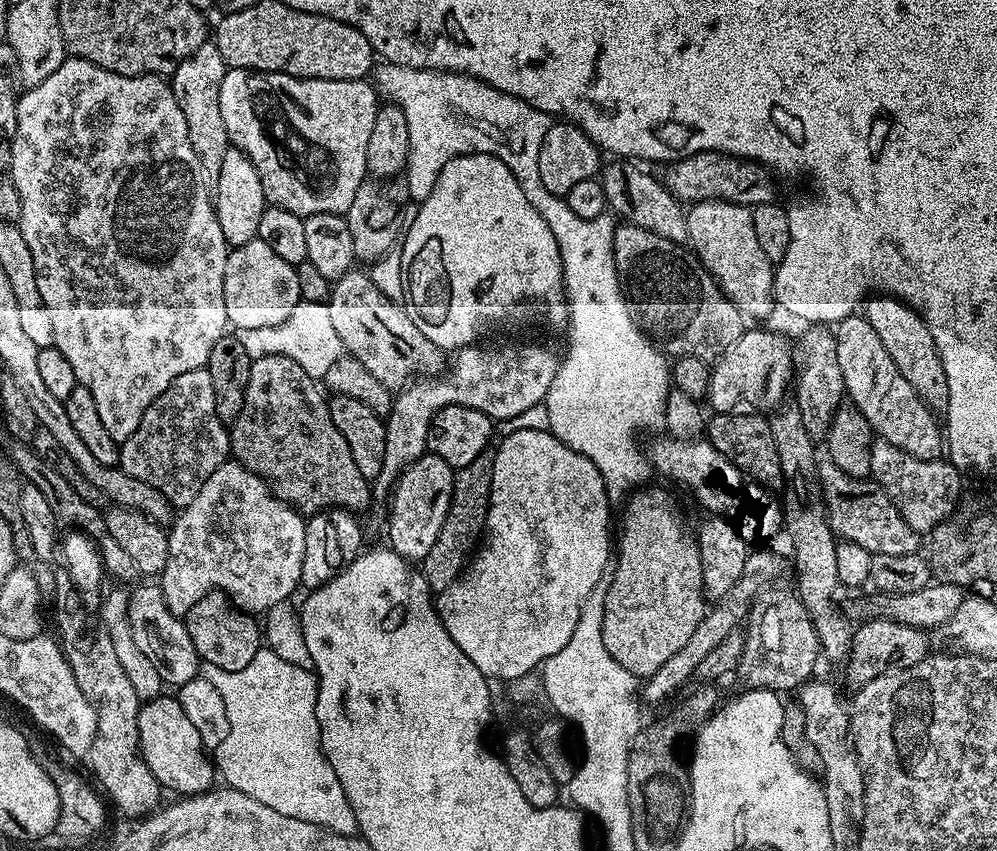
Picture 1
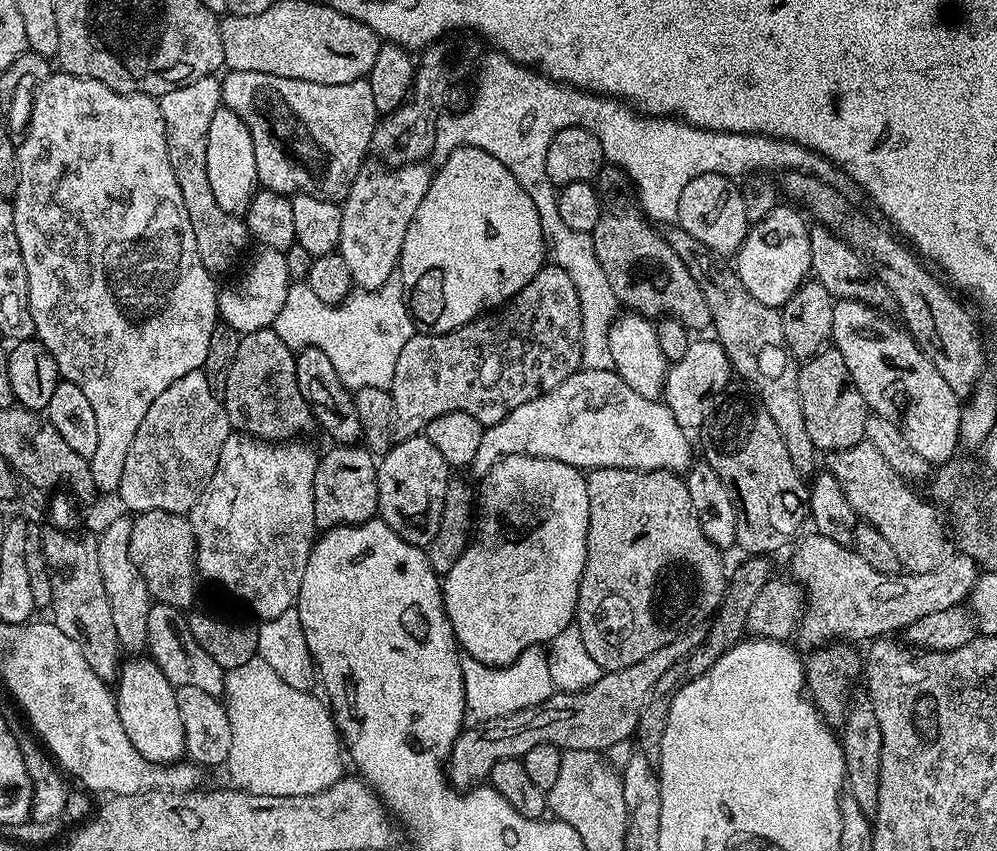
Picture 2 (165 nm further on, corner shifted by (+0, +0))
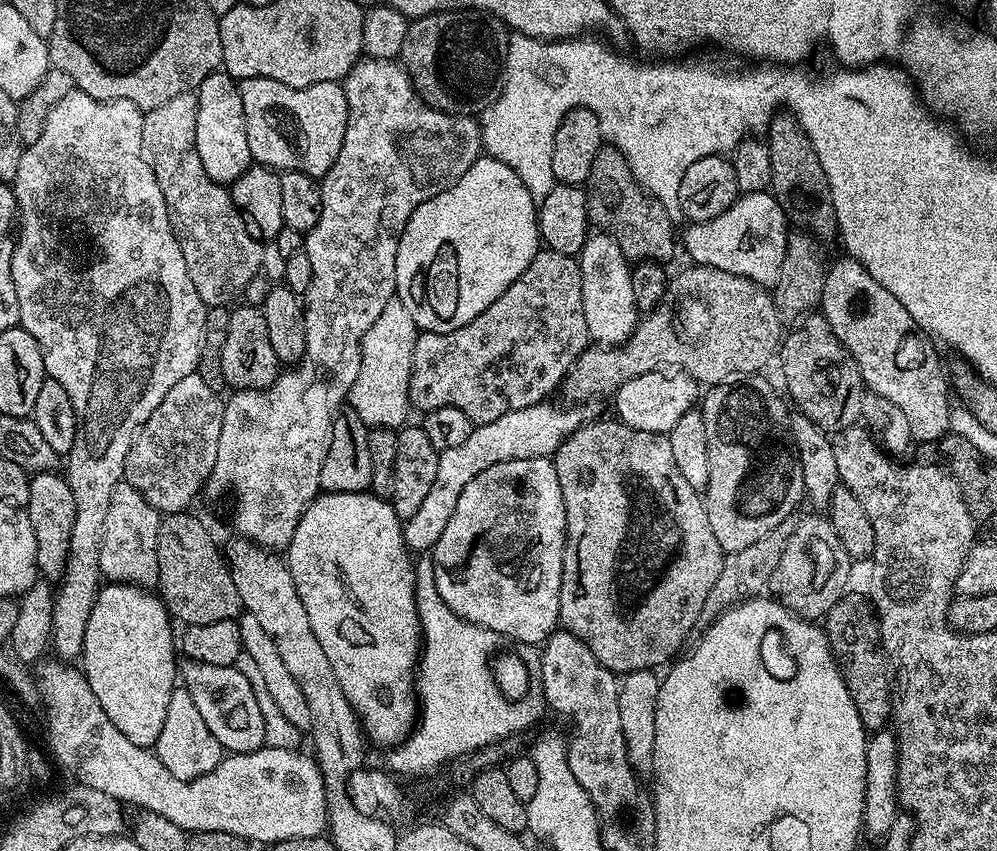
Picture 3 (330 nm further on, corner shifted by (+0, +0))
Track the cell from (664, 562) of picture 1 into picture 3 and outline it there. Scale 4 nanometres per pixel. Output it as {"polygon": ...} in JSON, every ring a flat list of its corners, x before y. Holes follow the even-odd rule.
{"polygon":[[611,419,596,420,593,424,585,423,565,438,554,454,558,482,562,486,562,500,566,502,566,546,560,587,560,624,574,633,579,640,586,642,586,646,590,646,594,658,598,658,602,666,606,666,611,672,623,674,647,668,659,669,659,664,667,665,677,655,675,652,683,646,684,639,696,628,696,619,698,614,702,614,702,602,706,602,706,594,710,594,714,582,718,582,718,574,722,574,726,553,722,546,718,546,714,530,710,530,710,518,706,518,701,493,696,492,694,486,686,482,686,478,682,478,678,462,674,462,674,453,670,451,667,435,650,430,634,430,621,424,619,419]]}

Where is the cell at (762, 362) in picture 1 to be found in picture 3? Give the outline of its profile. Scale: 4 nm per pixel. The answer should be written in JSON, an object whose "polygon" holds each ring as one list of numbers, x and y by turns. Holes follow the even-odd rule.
{"polygon":[[661,370,650,374,638,374,638,378,630,378,614,394,617,412,615,415,621,424,630,426,634,430,650,430,666,434,677,424,678,418,682,418,682,414,697,407,701,392,701,385,697,384,689,372,683,370]]}

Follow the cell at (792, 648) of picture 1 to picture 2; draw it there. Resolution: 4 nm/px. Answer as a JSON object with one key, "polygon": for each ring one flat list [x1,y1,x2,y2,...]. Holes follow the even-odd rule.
{"polygon":[[819,534,811,535,791,549,790,572,791,579,804,589,806,597,798,640,808,650,829,642,871,642,899,633,918,622,918,618,926,618,926,614,938,614,938,610,963,605,976,584,978,569,968,556,952,554,929,572,905,571,895,576,874,570,874,566,869,566,862,554,849,545]]}

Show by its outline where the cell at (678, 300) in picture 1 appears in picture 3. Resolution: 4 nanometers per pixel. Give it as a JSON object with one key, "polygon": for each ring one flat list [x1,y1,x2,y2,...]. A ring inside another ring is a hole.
{"polygon":[[605,143,594,154,594,166,586,181,588,218,593,225,607,231,618,242,629,262,665,262,678,248,678,236,672,233,672,212,641,188,626,158,613,145]]}

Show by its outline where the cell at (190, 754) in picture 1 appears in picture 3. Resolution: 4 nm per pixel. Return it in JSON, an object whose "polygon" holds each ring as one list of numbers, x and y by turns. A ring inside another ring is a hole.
{"polygon":[[105,583,96,594,96,601,86,622,86,638,82,653,82,671,98,698,98,706,106,710,106,718,134,742,134,746,151,749,158,734,162,734,162,722,166,722,166,709,170,707,170,694,178,684,178,640,172,636,174,621,164,607,159,595,152,596,147,587]]}

